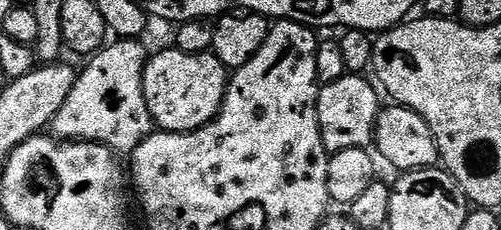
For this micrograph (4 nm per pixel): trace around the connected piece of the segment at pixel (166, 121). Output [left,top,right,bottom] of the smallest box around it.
[143,47,230,133]

